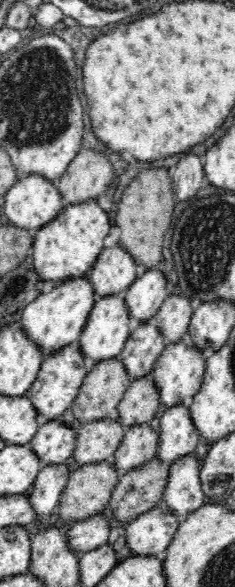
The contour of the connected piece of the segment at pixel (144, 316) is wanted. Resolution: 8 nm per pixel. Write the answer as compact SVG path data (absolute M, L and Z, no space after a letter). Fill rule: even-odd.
M155 267L146 269L126 291L125 302L133 326L153 320L166 297L166 276Z

